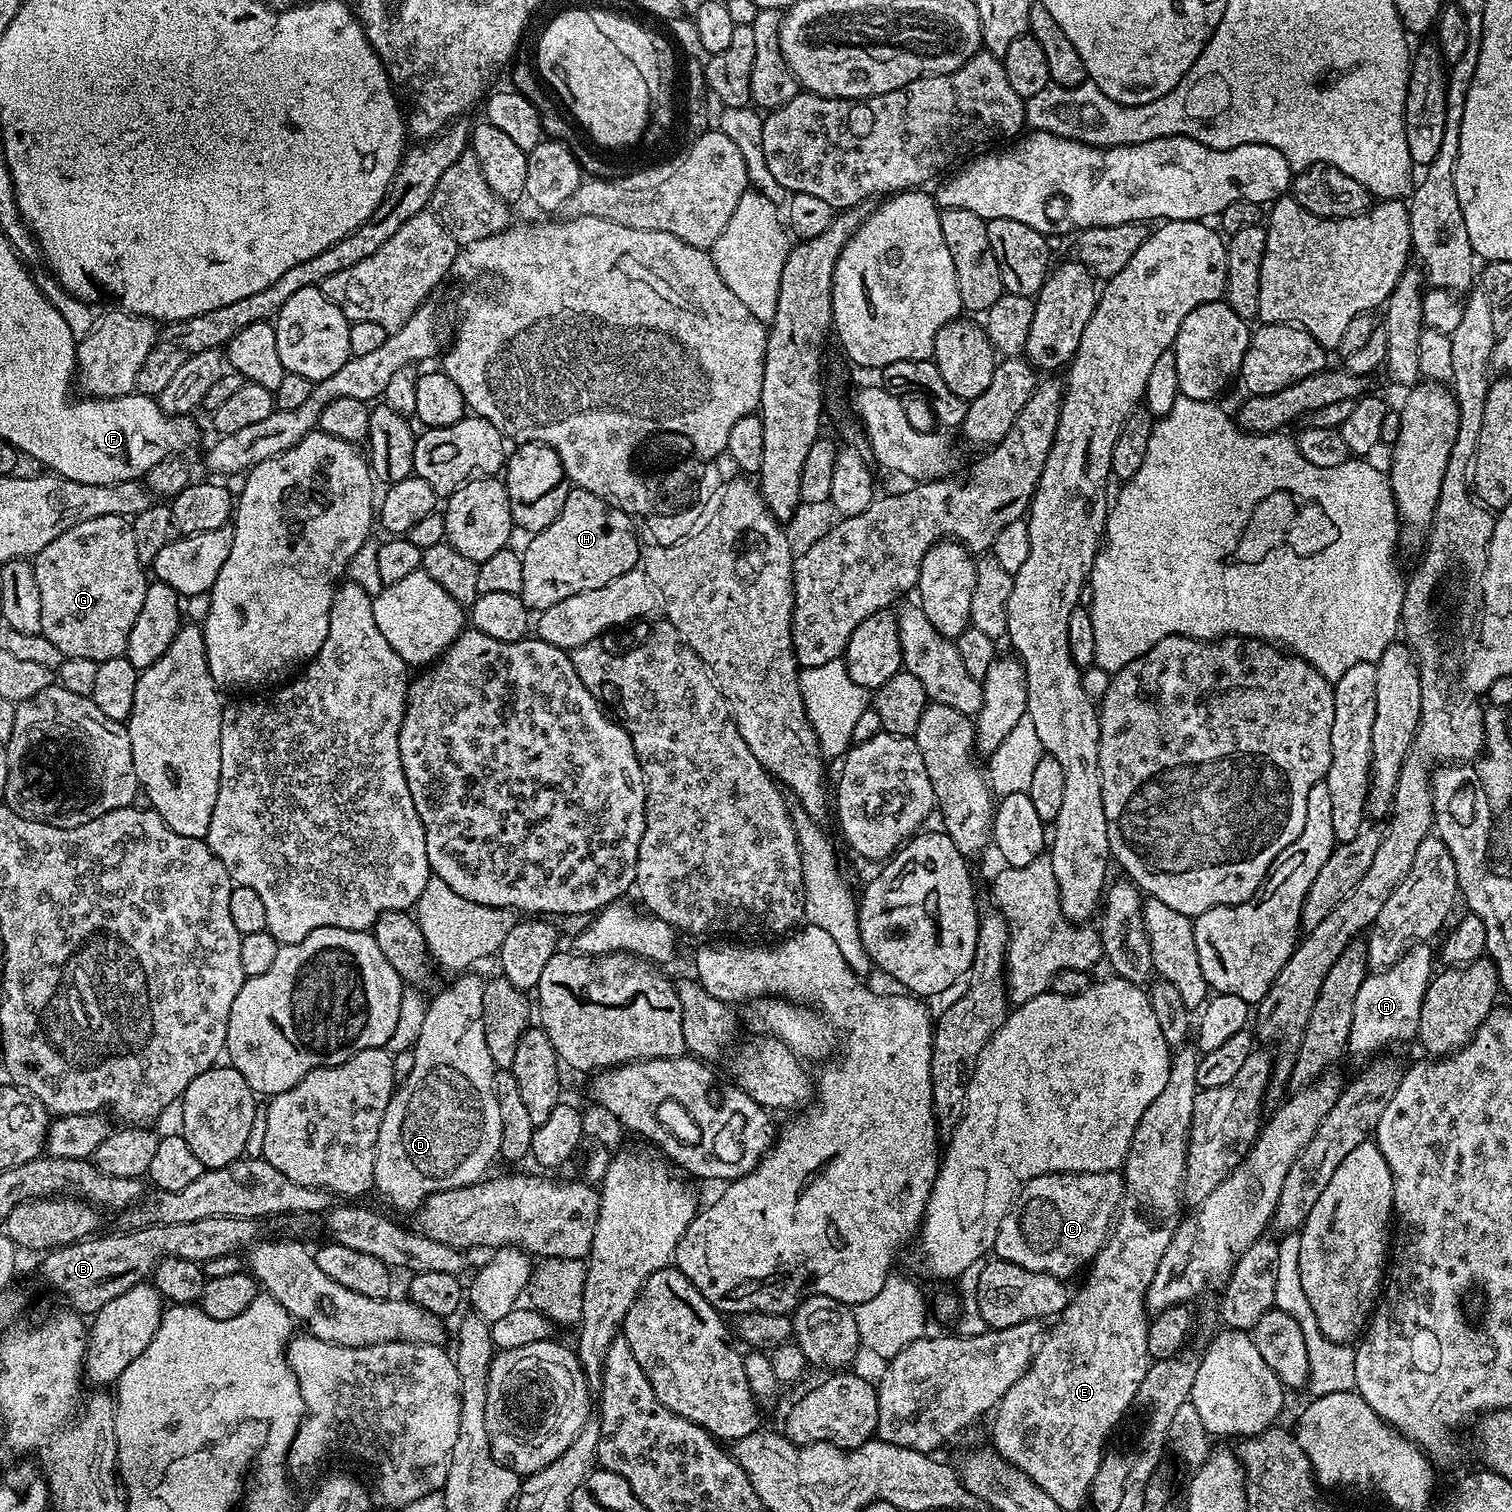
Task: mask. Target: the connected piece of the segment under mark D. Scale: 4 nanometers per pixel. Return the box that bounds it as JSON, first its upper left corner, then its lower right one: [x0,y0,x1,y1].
[372,974,502,1210]

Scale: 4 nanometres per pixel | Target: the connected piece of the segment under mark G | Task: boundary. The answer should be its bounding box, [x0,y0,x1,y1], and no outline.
[32,517,150,664]

